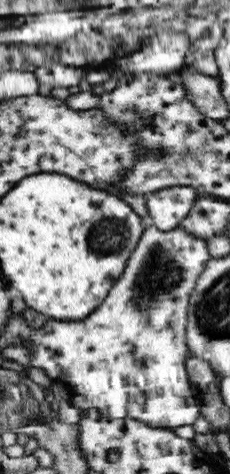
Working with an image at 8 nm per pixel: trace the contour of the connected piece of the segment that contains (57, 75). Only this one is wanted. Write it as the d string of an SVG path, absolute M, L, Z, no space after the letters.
M53 64L51 68L36 68L33 72L38 82L38 92L47 94L52 88L69 88L83 84L83 70L61 64Z

